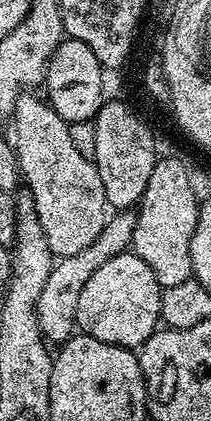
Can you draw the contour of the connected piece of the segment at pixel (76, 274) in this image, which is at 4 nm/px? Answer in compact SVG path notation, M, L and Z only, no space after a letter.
M133 211L114 212L106 220L103 231L95 239L95 243L91 243L91 247L79 251L79 255L60 258L54 264L51 275L47 275L47 283L43 283L43 291L39 291L37 300L37 322L46 342L64 343L74 336L83 283L87 283L87 279L91 279L91 275L95 275L95 271L99 271L99 267L107 263L107 259L115 259L115 255L126 252L132 246L136 218L137 214Z

